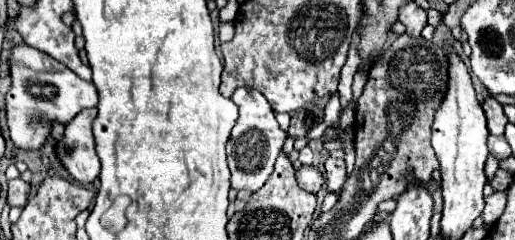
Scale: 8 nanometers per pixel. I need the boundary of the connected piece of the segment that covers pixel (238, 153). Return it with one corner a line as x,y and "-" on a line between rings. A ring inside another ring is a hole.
238,87
232,95
232,101
240,107
240,117
232,129
232,135
228,139
226,151
228,151
228,165
232,171
232,187
236,191
250,191
254,193
260,189
266,179
270,177
274,169
274,161
286,141
286,131
280,129
274,111
266,97
250,87

